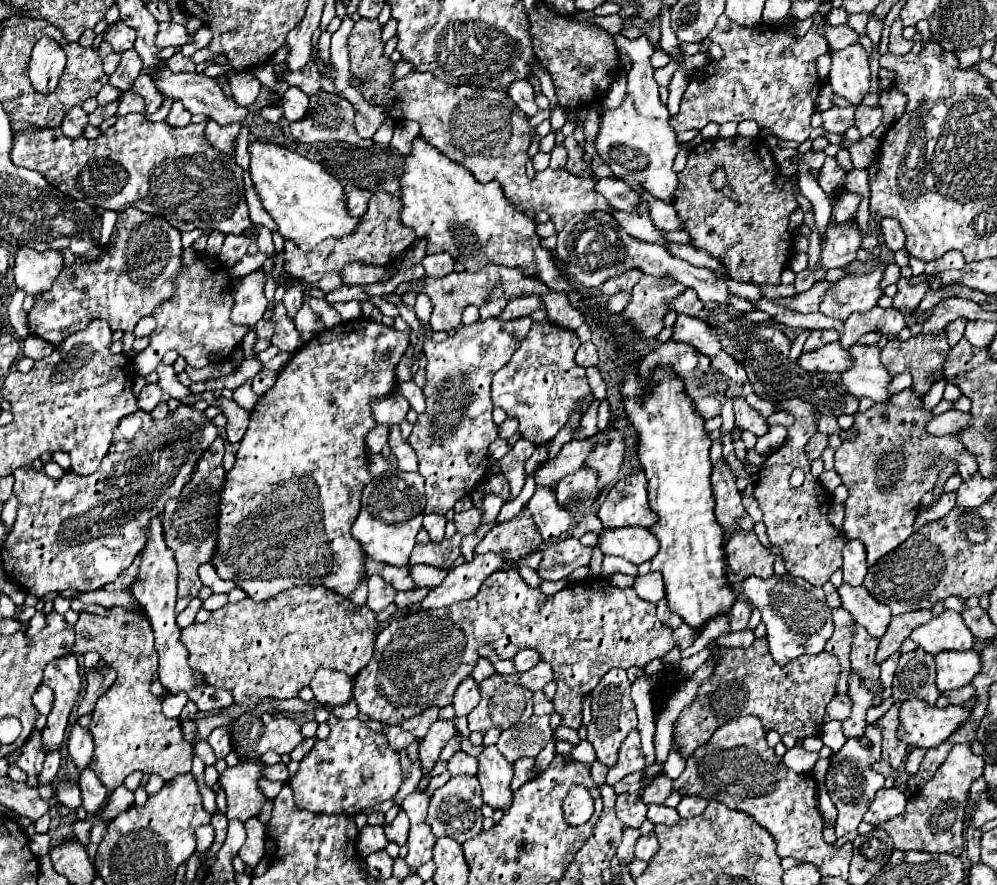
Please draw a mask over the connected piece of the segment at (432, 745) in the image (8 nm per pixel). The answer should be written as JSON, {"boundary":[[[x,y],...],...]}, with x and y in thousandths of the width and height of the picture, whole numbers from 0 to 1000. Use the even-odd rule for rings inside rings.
{"boundary":[[[442,812],[430,824],[430,828],[426,831],[420,844],[420,858],[424,864],[424,873],[430,873],[434,869],[436,858],[440,858],[440,849],[456,828],[458,828],[458,821],[454,812]]]}

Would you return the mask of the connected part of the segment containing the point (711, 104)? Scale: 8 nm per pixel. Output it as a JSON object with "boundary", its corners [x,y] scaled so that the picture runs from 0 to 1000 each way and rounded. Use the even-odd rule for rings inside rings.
{"boundary":[[[723,17],[723,28],[715,33],[715,46],[723,51],[725,64],[721,69],[713,69],[707,73],[709,89],[707,92],[693,92],[695,96],[689,96],[683,123],[679,130],[673,132],[673,144],[679,150],[685,150],[689,146],[705,146],[709,139],[729,139],[737,137],[743,139],[747,134],[755,134],[761,144],[769,144],[777,150],[777,155],[787,159],[799,159],[805,162],[813,153],[813,130],[817,128],[817,112],[821,107],[821,89],[819,89],[819,64],[829,60],[829,44],[819,37],[819,31],[825,26],[825,17],[815,17],[815,28],[805,42],[797,42],[791,35],[785,33],[769,33],[759,35],[755,31],[745,31],[733,24],[729,17]]]}

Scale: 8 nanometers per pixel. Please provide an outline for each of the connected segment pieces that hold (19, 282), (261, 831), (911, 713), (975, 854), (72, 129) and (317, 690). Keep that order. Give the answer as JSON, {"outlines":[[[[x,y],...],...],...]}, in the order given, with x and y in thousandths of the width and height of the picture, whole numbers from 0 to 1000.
{"outlines":[[[[23,279],[15,288],[15,322],[23,327],[27,333],[37,333],[47,329],[59,306],[63,304],[63,286],[61,284],[35,284]]],[[[252,923],[246,928],[246,937],[248,937],[248,950],[242,957],[240,968],[244,971],[246,977],[256,980],[266,964],[266,948],[268,948],[266,946],[266,932],[258,923]]],[[[908,792],[902,801],[900,835],[912,844],[932,846],[946,840],[970,810],[972,803],[966,799],[942,801],[924,792]]],[[[972,932],[968,937],[968,950],[970,950],[970,968],[974,971],[974,975],[982,975],[982,948],[984,948],[984,937]]],[[[75,119],[75,121],[65,130],[65,134],[63,134],[63,139],[61,139],[61,148],[63,148],[67,155],[77,157],[77,155],[83,153],[83,148],[85,148],[87,141],[89,141],[89,130],[83,125],[81,119]]],[[[320,756],[312,767],[312,779],[316,783],[316,792],[324,797],[338,799],[352,792],[352,765],[338,758]]]]}

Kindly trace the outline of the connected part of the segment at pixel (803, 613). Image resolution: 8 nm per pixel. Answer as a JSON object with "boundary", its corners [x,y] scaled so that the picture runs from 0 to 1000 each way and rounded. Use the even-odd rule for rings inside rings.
{"boundary":[[[791,647],[773,650],[769,654],[753,650],[743,656],[743,670],[749,681],[763,690],[763,702],[769,708],[769,724],[775,745],[781,751],[791,749],[801,740],[817,740],[827,733],[829,722],[836,718],[834,688],[827,681],[823,663],[809,659],[805,652],[795,652]]]}

